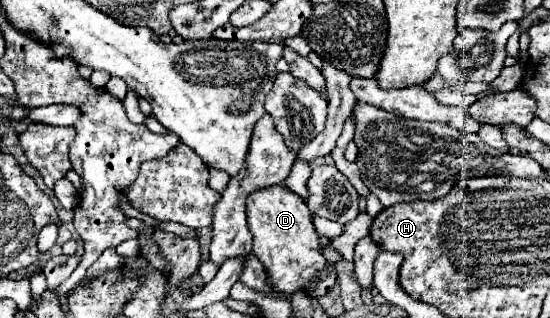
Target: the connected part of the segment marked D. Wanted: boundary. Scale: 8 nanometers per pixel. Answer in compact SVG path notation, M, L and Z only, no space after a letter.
M280 184L260 188L246 198L246 214L248 228L254 236L252 252L266 266L276 292L290 296L298 288L304 288L310 296L320 298L326 290L332 290L336 282L336 268L326 262L322 264L324 256L320 252L318 234L312 226L312 212L302 196Z

